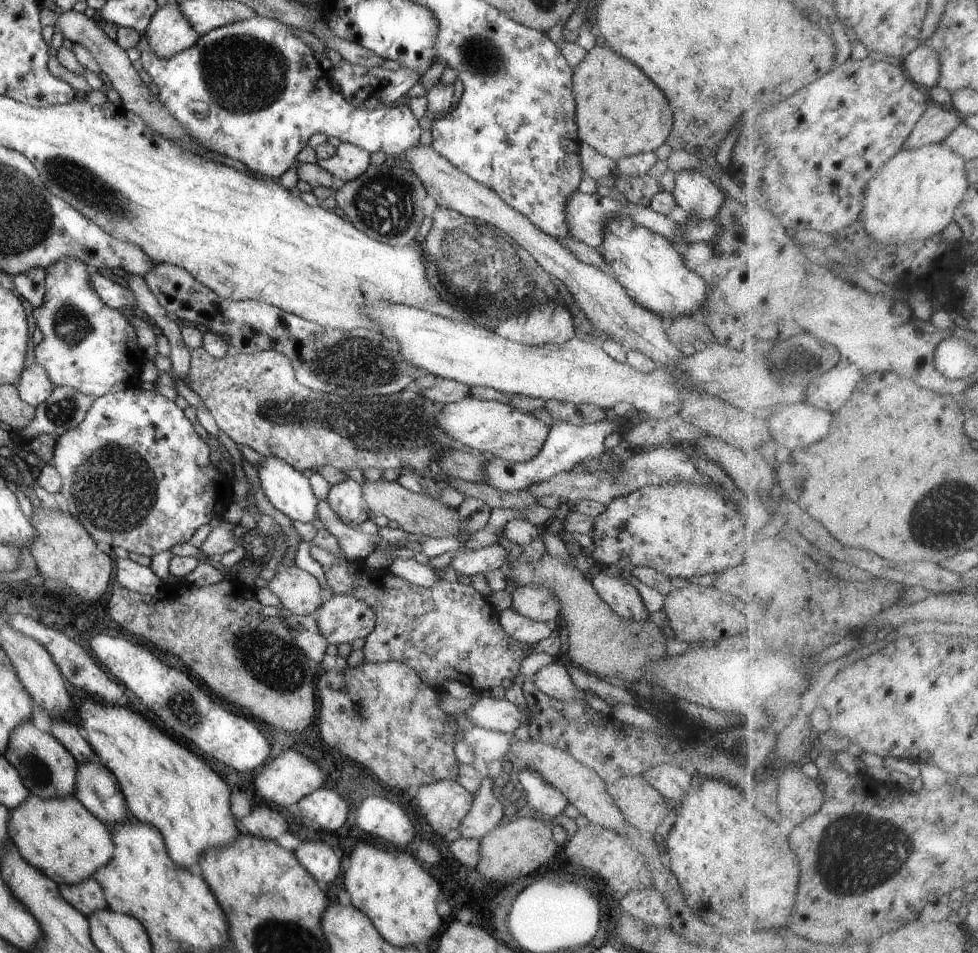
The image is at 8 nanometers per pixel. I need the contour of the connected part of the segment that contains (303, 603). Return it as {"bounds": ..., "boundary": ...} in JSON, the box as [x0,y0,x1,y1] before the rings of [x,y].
{"bounds":[268,566,325,615],"boundary":[[[282,566],[268,583],[284,609],[296,615],[314,614],[321,608],[325,594],[318,579],[297,566]]]}

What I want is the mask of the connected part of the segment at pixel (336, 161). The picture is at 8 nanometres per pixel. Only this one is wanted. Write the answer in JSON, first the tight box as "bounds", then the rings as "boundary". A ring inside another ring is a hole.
{"bounds":[317,143,371,184],"boundary":[[[341,143],[335,155],[317,162],[340,184],[362,176],[371,165],[371,154],[350,143]]]}

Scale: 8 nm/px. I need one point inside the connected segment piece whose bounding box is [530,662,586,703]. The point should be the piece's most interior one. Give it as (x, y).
(553, 680)

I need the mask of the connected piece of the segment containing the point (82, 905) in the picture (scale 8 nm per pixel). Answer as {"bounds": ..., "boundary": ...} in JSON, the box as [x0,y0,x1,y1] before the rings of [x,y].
{"bounds":[59,878,108,917],"boundary":[[[85,878],[71,885],[59,885],[59,889],[62,898],[84,916],[89,917],[94,911],[108,909],[102,888],[94,878]]]}

